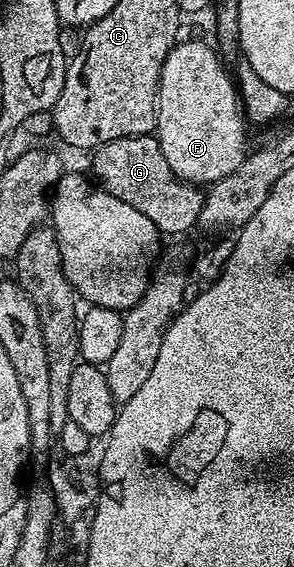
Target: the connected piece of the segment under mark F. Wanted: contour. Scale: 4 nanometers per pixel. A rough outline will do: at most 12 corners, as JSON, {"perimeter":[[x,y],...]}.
{"perimeter":[[176,41],[155,130],[169,168],[210,184],[247,157],[236,83]]}

